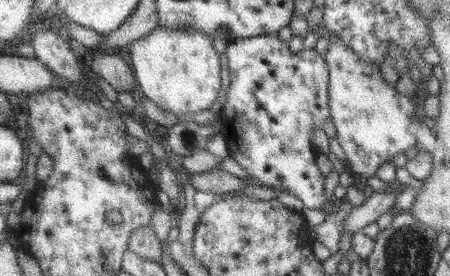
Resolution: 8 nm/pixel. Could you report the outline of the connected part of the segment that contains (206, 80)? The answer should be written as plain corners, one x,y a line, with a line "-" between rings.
156,26
148,35
128,43
133,76
140,95
178,117
208,110
220,89
220,63
212,36
194,29

